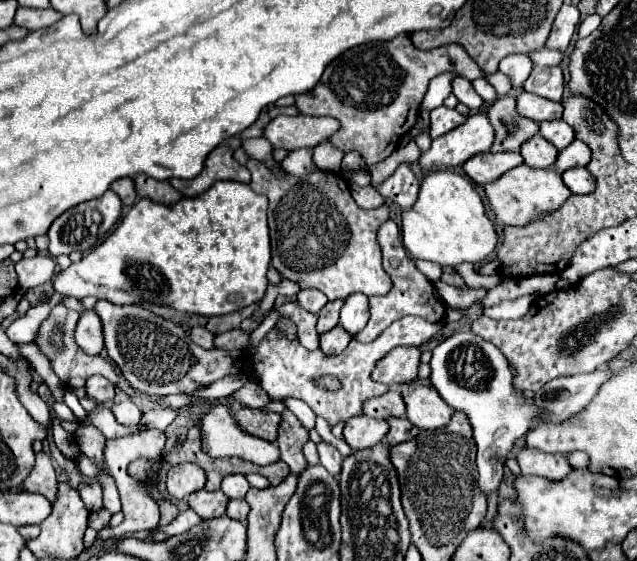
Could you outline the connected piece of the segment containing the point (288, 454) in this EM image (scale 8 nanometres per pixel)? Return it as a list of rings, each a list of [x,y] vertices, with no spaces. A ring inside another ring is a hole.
[[[289,410],[281,412],[277,446],[281,448],[281,460],[289,466],[293,474],[301,474],[301,470],[307,466],[307,460],[301,450],[307,440],[309,438],[305,426]]]

